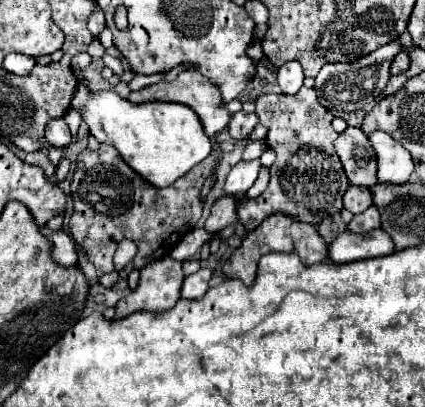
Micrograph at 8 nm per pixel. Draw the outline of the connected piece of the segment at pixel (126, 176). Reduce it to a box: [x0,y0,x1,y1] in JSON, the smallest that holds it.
[70,144,216,278]

